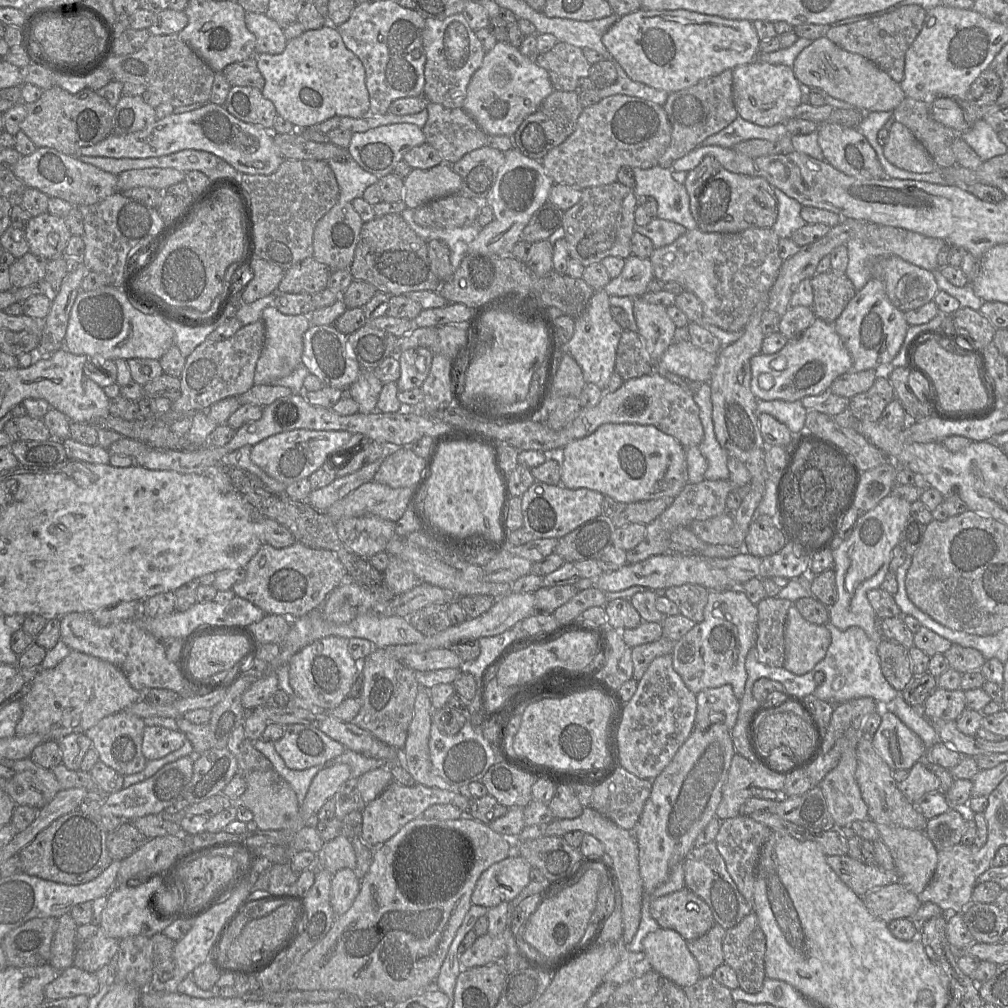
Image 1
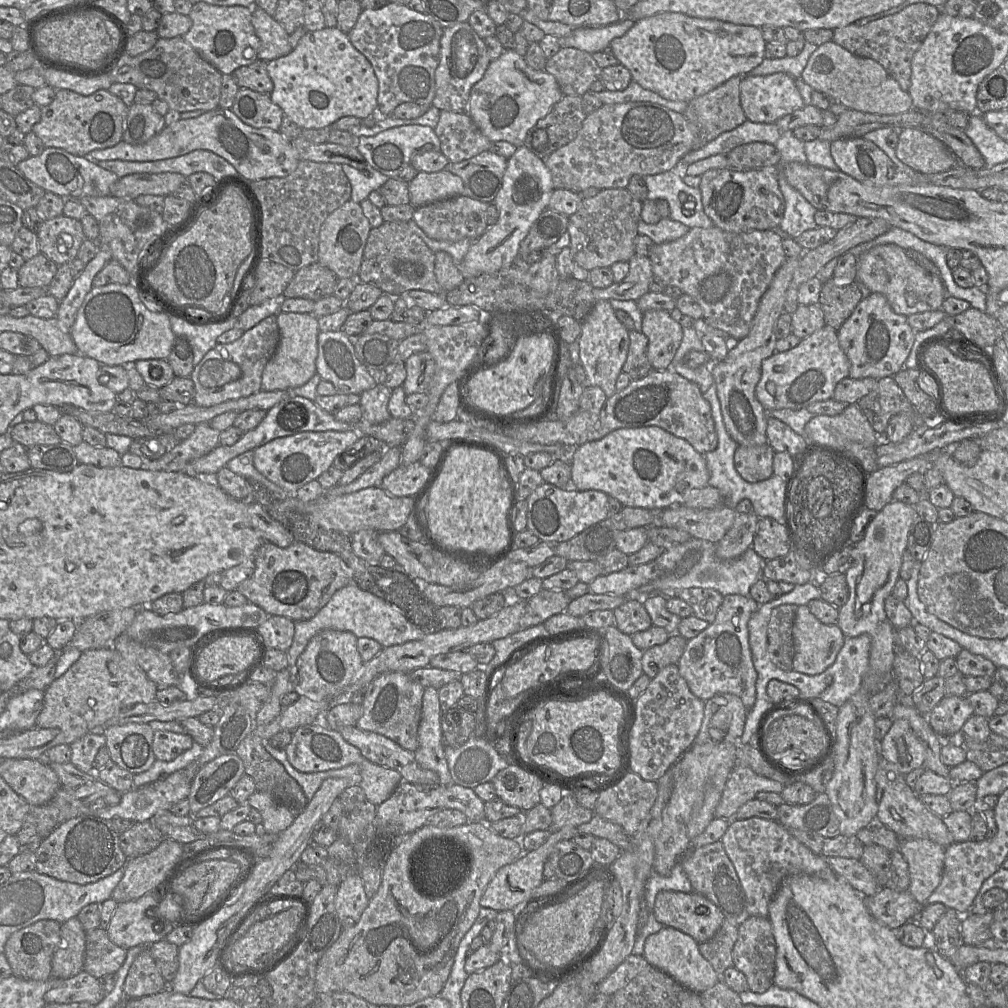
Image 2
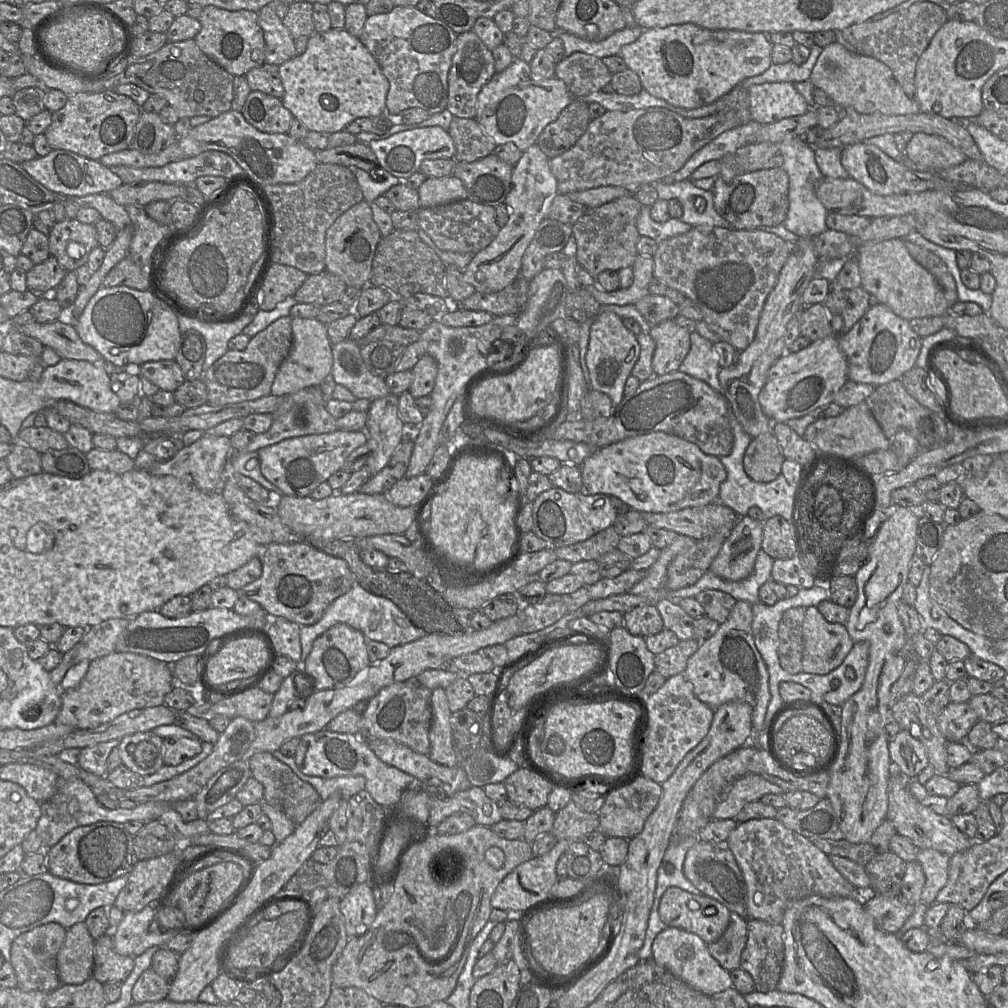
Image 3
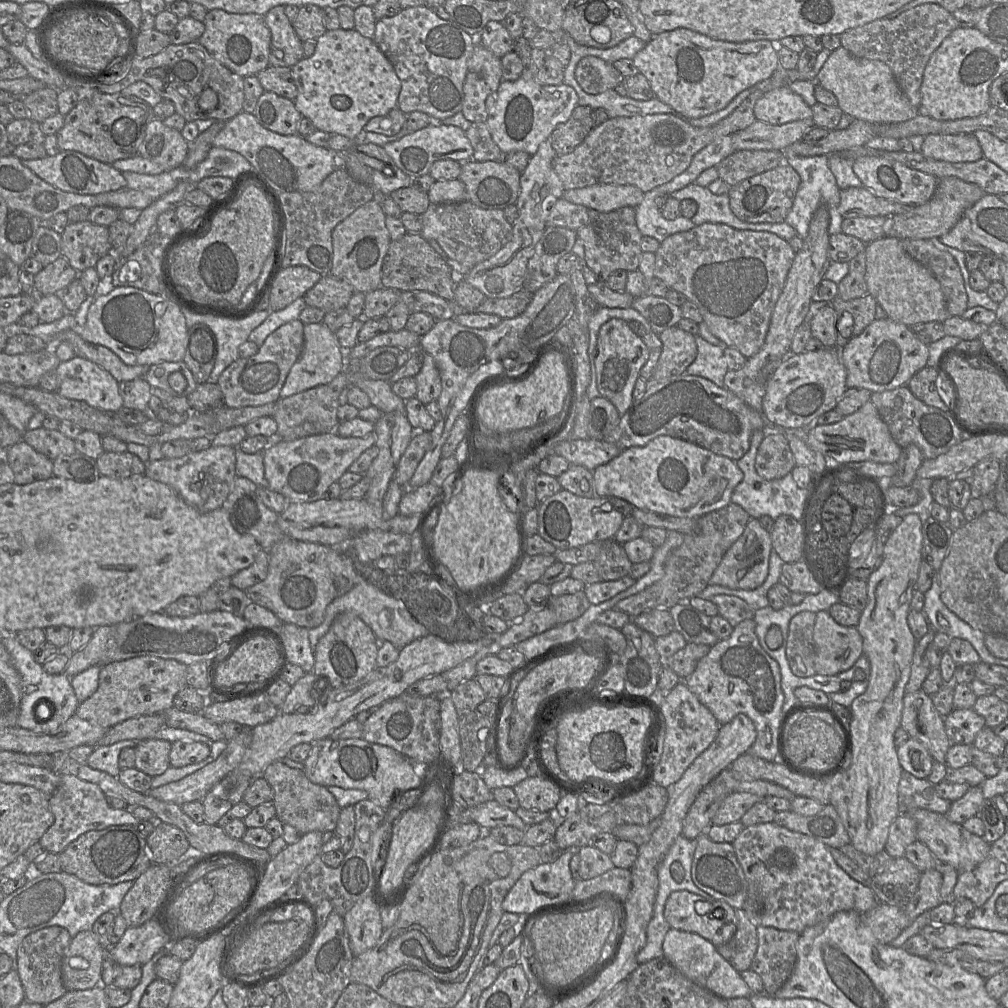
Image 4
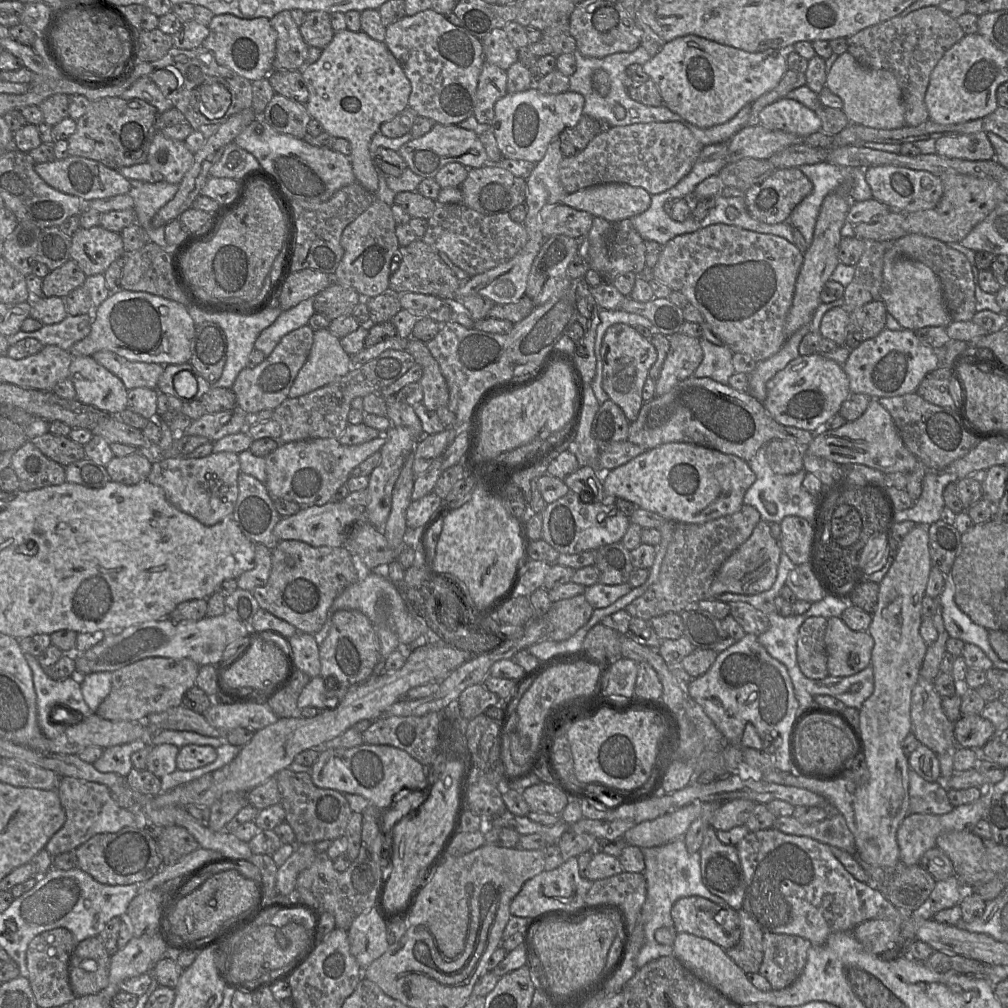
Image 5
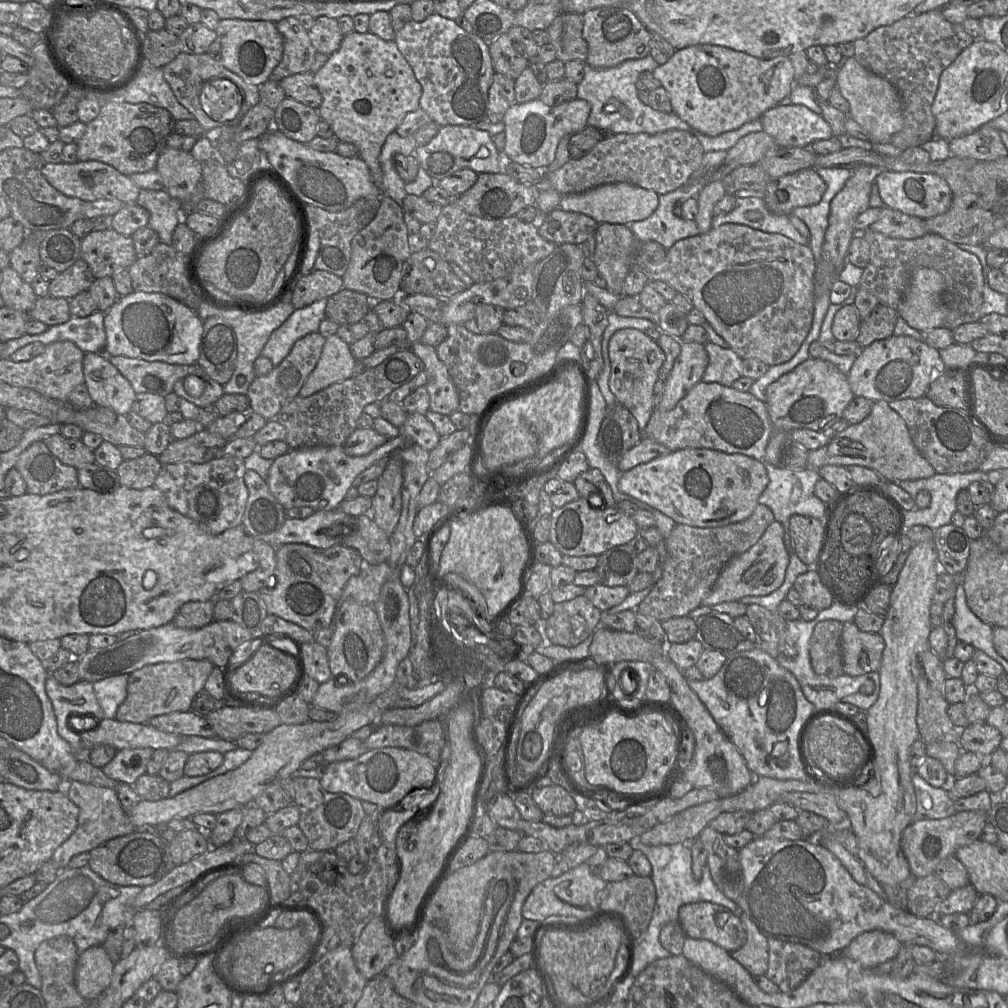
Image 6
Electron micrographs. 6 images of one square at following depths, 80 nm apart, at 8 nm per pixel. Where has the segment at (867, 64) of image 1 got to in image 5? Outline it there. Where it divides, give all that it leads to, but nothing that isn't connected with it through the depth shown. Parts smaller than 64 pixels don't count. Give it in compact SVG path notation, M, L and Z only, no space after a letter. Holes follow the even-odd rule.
M845 52L837 56L828 70L825 86L842 99L842 110L852 124L875 129L897 129L906 125L903 94L891 71L862 65Z

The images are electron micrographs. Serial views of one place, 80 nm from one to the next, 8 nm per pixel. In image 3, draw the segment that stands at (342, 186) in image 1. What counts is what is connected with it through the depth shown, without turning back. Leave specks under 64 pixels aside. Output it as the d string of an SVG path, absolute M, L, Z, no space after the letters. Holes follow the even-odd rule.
M380 166L371 171L359 168L351 168L351 171L362 189L364 200L368 203L374 202L378 196L385 195L392 186L403 181Z

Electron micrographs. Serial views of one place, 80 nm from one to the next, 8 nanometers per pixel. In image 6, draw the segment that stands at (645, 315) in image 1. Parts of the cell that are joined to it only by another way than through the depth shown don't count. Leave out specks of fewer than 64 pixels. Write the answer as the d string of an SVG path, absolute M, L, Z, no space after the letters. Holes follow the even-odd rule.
M681 341L680 354L664 382L664 392L656 408L661 411L673 409L694 385L702 381L708 362L704 345Z

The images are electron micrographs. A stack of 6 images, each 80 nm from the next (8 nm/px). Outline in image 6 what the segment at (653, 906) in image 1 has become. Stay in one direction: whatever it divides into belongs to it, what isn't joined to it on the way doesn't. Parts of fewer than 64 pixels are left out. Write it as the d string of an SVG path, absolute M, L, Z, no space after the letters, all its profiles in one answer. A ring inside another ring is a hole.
M712 902L682 905L678 922L687 937L709 940L726 951L742 947L747 939L741 920L728 908Z

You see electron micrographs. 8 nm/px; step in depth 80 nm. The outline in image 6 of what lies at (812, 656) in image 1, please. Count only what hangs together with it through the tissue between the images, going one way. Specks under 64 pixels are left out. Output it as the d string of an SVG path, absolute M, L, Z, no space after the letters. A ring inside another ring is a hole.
M842 622L841 653L845 675L858 676L878 672L885 648L879 633L859 630L853 622Z

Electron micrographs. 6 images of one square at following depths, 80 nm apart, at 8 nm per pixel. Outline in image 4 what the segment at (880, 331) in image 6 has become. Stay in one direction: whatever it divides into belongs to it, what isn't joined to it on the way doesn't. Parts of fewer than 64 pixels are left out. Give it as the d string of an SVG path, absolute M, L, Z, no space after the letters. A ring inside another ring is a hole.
M870 294L847 301L837 296L829 306L834 309L836 315L838 348L842 348L851 338L860 335L881 313L877 301Z

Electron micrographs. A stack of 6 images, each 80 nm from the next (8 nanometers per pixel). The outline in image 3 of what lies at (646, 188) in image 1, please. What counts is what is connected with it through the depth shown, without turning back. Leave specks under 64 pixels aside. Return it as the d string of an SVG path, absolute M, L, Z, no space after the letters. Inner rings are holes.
M691 179L672 184L658 181L650 185L656 189L658 199L676 199L683 210L680 219L692 227L709 225L735 229L715 210L712 191L697 188L692 184Z

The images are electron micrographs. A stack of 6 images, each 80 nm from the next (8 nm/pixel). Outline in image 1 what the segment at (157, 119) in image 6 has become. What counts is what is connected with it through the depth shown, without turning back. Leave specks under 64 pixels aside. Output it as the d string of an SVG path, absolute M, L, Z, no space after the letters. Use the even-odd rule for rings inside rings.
M52 86L44 90L37 101L26 104L26 110L20 130L38 148L53 148L72 157L78 158L82 147L97 144L113 133L115 107L91 89L70 93L59 86Z

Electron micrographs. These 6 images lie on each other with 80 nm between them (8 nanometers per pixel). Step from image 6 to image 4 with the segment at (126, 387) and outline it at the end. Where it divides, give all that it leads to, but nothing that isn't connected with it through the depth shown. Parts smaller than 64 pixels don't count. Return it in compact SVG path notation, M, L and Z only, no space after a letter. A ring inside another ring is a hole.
M75 356L70 360L61 362L55 373L59 378L57 393L62 397L84 401L94 408L105 411L117 412L123 406L119 382L108 371L90 360Z

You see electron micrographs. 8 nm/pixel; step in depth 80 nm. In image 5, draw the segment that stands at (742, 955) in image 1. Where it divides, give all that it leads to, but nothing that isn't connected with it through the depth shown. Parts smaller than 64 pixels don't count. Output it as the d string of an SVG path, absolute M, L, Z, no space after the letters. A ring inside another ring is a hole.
M763 934L763 961L759 974L771 984L772 990L792 985L802 974L812 943L800 936Z

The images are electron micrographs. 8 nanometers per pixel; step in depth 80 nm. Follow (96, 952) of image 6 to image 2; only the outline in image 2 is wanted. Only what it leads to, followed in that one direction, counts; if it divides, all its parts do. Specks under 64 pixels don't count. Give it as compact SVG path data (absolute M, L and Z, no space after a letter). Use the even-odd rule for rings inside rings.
M77 917L61 924L61 940L52 958L52 977L71 978L83 970L86 934Z

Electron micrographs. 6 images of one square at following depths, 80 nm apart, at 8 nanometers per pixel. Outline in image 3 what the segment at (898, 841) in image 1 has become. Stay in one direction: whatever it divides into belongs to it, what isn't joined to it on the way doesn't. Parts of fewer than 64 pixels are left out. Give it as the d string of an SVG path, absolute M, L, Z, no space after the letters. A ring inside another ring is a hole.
M919 849L916 862L921 865L926 879L920 903L931 905L947 883L949 858L949 855L934 849Z

